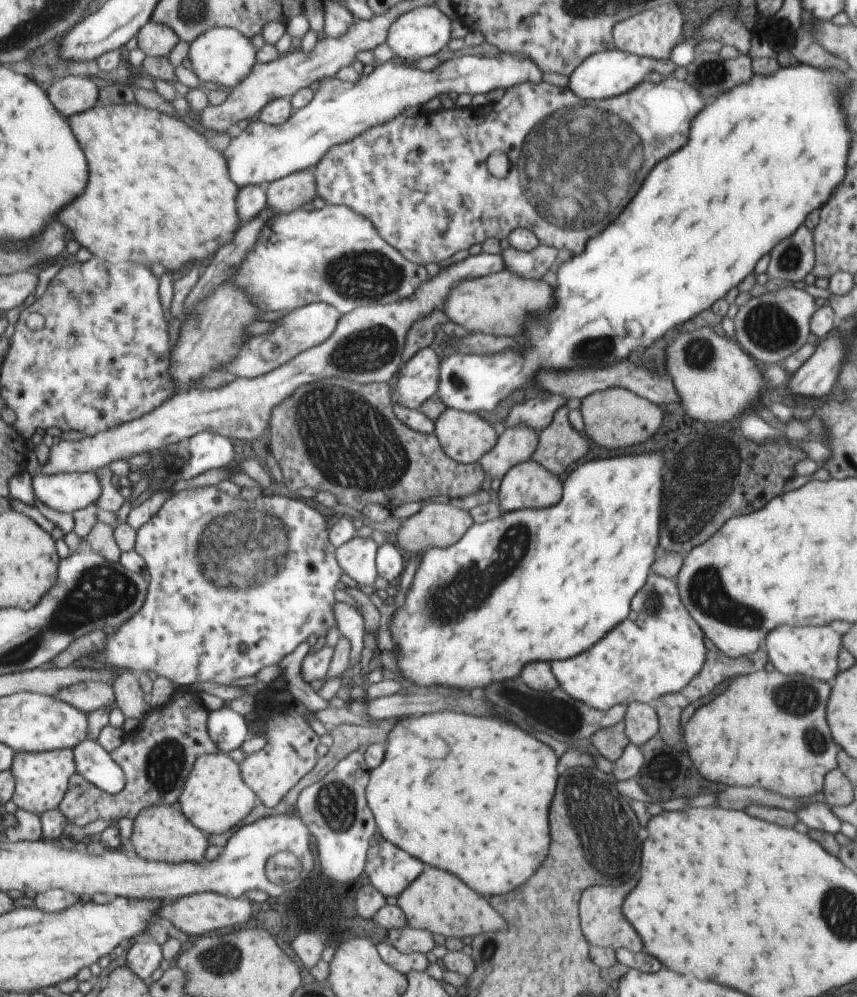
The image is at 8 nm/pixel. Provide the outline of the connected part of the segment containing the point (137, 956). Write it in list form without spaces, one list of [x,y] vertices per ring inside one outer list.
[[[144,940],[137,942],[128,951],[127,964],[136,973],[136,976],[150,980],[152,972],[162,962],[162,947],[157,940]]]

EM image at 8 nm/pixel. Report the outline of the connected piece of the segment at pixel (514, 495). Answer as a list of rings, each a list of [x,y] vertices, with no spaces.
[[[532,460],[513,466],[503,476],[498,492],[501,510],[506,513],[554,506],[562,494],[558,476]]]

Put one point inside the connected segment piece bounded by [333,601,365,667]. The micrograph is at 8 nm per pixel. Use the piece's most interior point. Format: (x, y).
(350, 623)

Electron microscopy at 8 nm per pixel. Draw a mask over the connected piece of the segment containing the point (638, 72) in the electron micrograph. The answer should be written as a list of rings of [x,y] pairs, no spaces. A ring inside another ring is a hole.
[[[618,48],[599,52],[583,60],[583,63],[570,76],[570,87],[581,99],[604,100],[623,95],[633,88],[649,80],[648,74],[658,72],[662,76],[670,77],[677,66],[670,60],[654,60],[632,53],[621,51]]]

